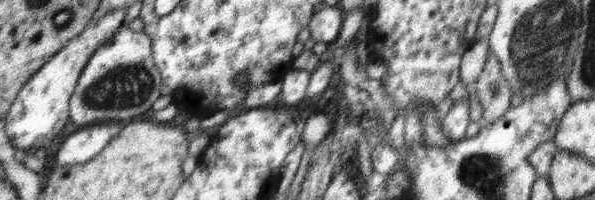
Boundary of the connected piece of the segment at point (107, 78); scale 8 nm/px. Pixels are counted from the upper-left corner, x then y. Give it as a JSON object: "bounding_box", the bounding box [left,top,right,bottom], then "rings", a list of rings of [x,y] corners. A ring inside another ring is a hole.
{"bounding_box":[69,26,161,126],"rings":[[[123,26],[107,44],[91,55],[87,67],[83,69],[69,101],[70,120],[83,126],[97,120],[124,123],[143,118],[161,96],[161,87],[161,76],[153,62],[151,38]]]}

